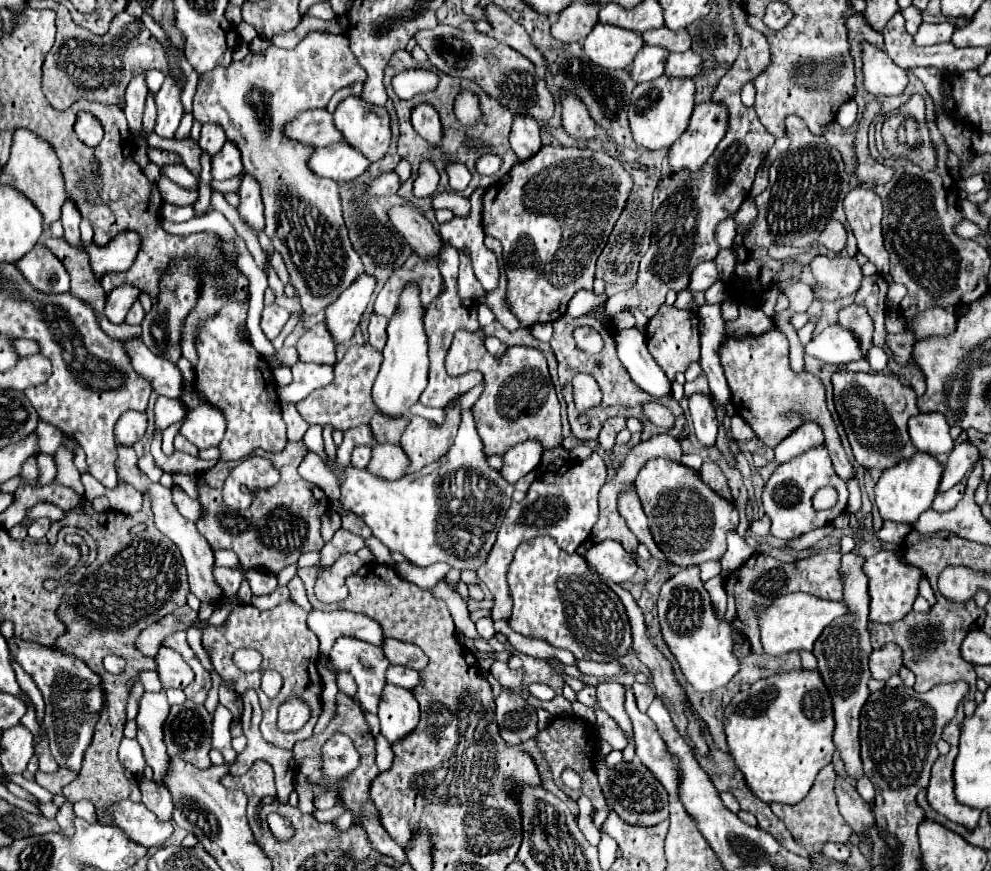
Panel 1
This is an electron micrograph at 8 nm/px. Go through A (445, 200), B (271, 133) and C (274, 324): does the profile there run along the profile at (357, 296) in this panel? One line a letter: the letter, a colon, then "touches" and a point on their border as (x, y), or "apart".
A: apart
B: touches (342, 292)
C: apart

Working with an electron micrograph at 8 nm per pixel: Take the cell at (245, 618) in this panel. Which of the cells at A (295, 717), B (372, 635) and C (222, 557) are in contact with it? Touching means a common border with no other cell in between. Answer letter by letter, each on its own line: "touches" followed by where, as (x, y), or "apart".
A: touches (282, 704)
B: touches (313, 632)
C: apart

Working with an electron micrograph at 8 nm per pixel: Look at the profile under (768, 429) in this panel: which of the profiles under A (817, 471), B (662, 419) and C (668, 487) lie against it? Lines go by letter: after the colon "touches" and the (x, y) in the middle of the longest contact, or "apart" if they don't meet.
A: touches (832, 464)
B: apart
C: apart

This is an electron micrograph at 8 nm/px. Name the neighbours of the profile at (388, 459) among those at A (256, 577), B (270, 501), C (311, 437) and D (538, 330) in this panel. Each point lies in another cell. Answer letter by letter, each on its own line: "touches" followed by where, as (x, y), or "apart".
A: apart
B: apart
C: apart
D: apart

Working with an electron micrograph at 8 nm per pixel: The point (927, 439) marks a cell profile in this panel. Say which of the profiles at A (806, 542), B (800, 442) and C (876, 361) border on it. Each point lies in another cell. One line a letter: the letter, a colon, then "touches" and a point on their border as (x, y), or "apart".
A: apart
B: apart
C: apart

